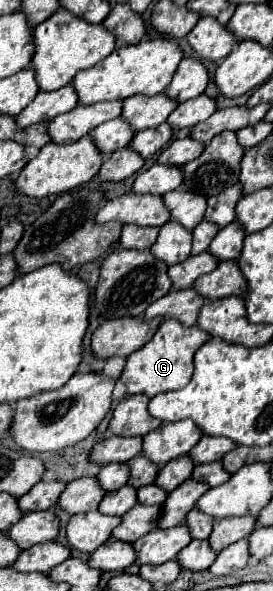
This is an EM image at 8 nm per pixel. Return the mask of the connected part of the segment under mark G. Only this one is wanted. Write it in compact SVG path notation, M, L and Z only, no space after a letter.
M174 317L164 319L164 323L154 333L154 337L142 349L134 351L126 361L126 367L120 375L120 381L126 385L128 395L144 393L148 397L154 397L164 391L182 389L194 373L194 353L200 345L204 345L208 341L208 337L210 335L204 329L200 329L198 325L184 327Z

